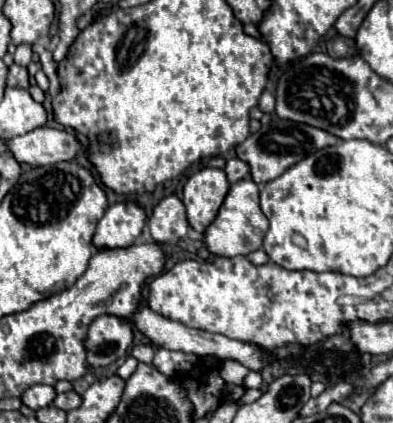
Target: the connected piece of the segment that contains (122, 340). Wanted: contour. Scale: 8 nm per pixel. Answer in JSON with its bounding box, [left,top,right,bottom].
[87,315,133,367]

